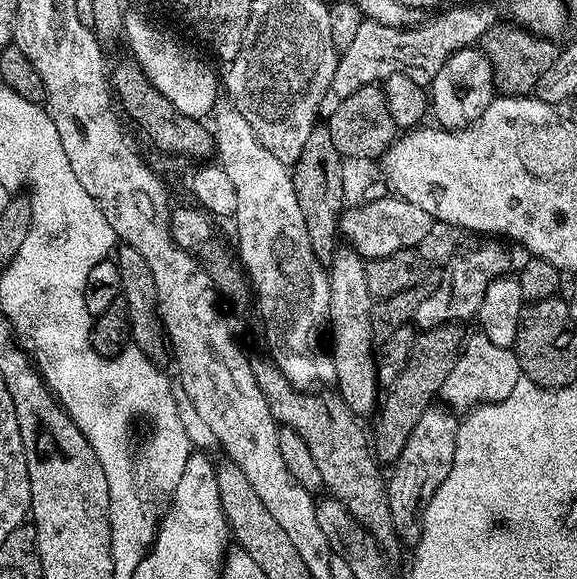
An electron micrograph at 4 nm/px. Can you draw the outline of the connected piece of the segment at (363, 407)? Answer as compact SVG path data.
M341 246L327 264L331 286L328 331L331 333L331 340L333 336L331 355L337 375L335 388L340 392L343 402L347 402L350 410L361 418L365 418L369 411L372 413L379 404L379 388L372 379L374 375L372 368L377 361L374 355L373 327L371 326L375 298L371 290L367 290L365 262L365 257L360 256L354 248Z

